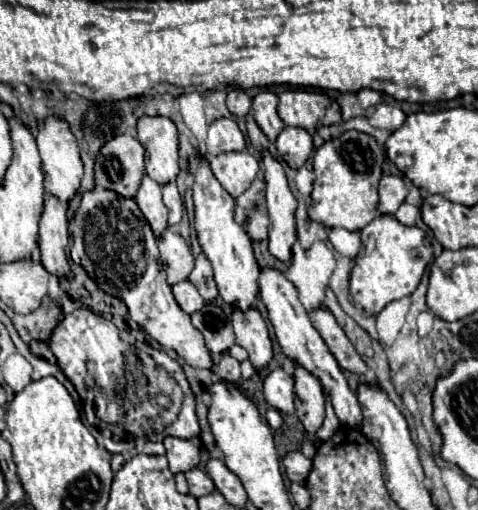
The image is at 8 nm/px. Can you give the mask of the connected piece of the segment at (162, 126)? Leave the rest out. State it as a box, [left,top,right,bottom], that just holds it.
[138,116,178,184]

